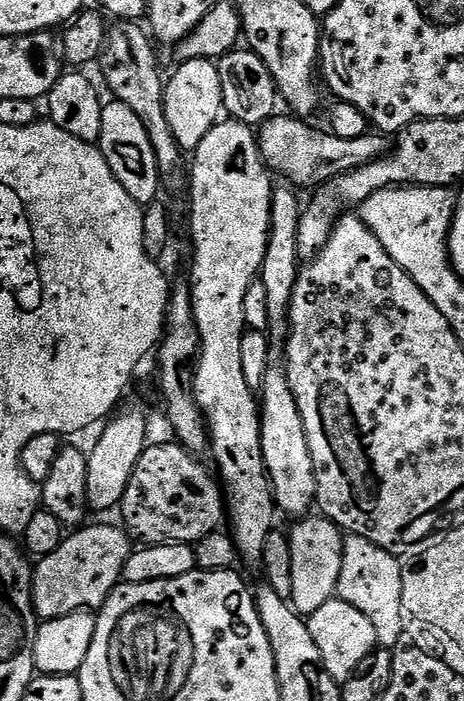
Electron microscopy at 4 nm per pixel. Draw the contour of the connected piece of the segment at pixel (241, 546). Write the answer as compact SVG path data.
M231 118L221 119L220 123L213 126L210 134L198 142L198 146L190 156L190 197L192 196L192 217L188 224L192 227L192 284L190 291L192 294L192 309L196 319L196 329L200 335L200 354L196 362L196 371L192 378L192 395L196 397L196 404L200 411L204 413L204 423L208 426L208 439L210 441L210 456L216 459L215 471L218 473L219 483L222 485L223 495L226 497L226 516L232 519L230 535L236 541L236 550L241 557L248 560L263 561L266 538L274 530L272 519L278 516L276 500L272 496L272 484L268 480L266 462L262 454L262 438L260 437L260 405L257 393L246 382L246 374L242 374L242 338L246 331L244 322L244 307L246 306L246 290L250 290L252 284L257 283L260 268L266 258L266 246L268 245L268 231L270 226L270 202L272 201L272 190L274 187L274 176L267 164L264 163L260 153L260 141L254 128Z

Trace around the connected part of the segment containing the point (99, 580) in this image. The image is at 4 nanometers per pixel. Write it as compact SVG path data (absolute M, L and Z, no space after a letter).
M108 524L88 527L73 531L60 543L58 550L54 550L54 554L43 557L35 565L32 574L32 605L41 621L56 620L71 612L99 609L112 589L121 583L124 564L130 555L129 533L119 527L111 528Z

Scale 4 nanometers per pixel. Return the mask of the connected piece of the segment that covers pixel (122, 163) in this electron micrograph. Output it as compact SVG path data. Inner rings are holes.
M112 98L102 110L102 134L98 145L100 153L106 158L110 170L126 186L126 194L141 206L150 205L158 200L162 192L158 162L154 158L154 146L146 134L146 126L138 119L138 114L130 110L121 100Z

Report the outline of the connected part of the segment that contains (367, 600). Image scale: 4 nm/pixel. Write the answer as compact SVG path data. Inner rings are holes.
M345 535L342 550L342 574L338 578L336 596L342 602L350 602L354 610L362 610L374 626L377 645L395 649L404 637L402 622L402 568L391 558L391 554L366 542L366 538Z

